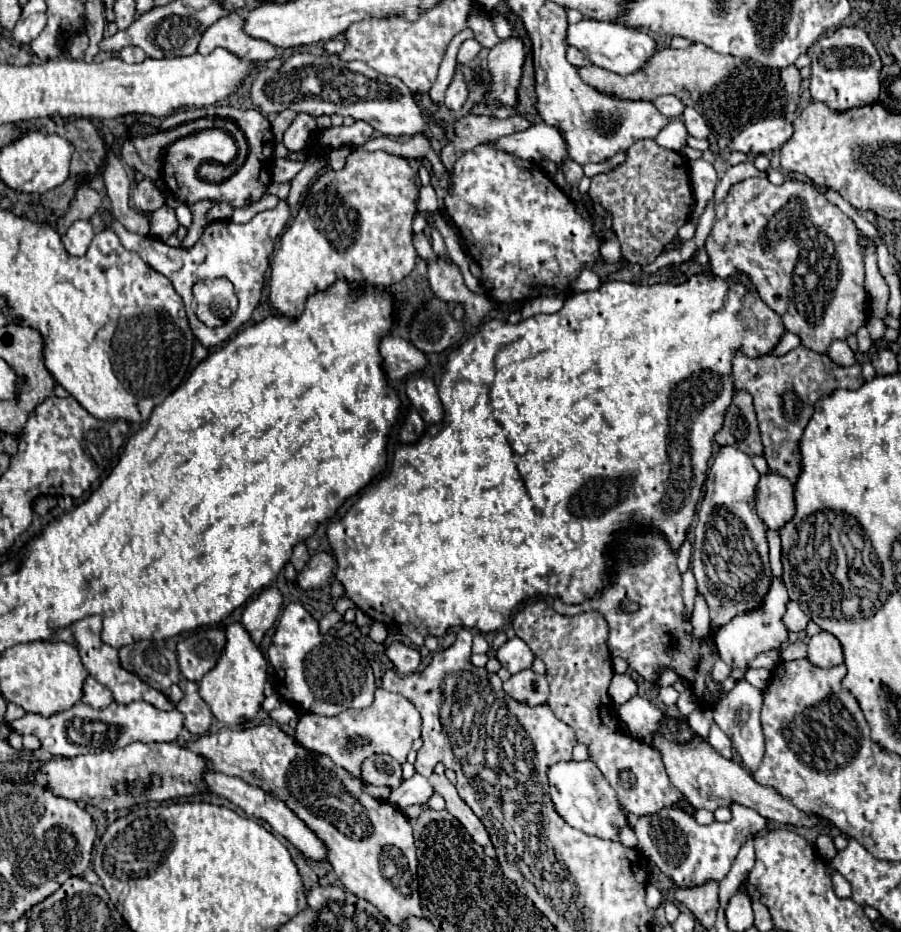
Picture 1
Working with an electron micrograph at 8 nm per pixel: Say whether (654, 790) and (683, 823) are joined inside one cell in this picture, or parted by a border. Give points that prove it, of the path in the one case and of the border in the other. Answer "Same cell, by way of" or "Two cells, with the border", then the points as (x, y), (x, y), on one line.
Two cells, with the border (634, 819), (640, 816), (647, 816), (648, 814), (655, 814), (656, 812), (663, 810), (664, 808), (669, 808), (673, 805), (680, 804)

